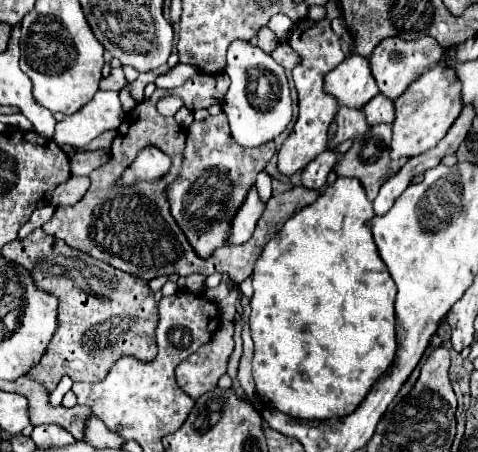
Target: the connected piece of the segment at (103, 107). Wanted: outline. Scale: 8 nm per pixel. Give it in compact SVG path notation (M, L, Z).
M98 90L94 100L82 110L66 116L57 122L54 131L54 142L58 146L86 146L98 134L106 130L116 130L124 120L118 92Z

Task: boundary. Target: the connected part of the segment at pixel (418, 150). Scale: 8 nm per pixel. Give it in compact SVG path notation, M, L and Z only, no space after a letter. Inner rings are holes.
M436 64L424 74L420 74L420 78L416 78L416 82L412 82L412 86L408 86L408 90L400 98L396 98L394 110L396 118L392 122L390 156L394 160L418 156L434 148L444 138L454 120L460 116L460 82L452 74L452 70L448 70L444 64Z

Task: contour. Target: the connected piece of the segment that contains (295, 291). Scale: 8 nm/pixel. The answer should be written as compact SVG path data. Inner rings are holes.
M338 178L332 186L326 188L318 200L306 208L302 208L298 214L294 214L282 230L266 244L260 258L256 260L254 274L252 274L252 286L254 296L250 300L252 314L250 314L250 330L254 340L254 360L252 360L252 376L256 384L256 394L260 402L268 408L274 408L286 416L300 418L300 420L330 420L334 416L348 416L352 414L360 402L366 398L370 388L376 384L376 380L388 370L388 366L396 358L396 334L394 334L394 296L396 296L396 284L392 278L388 278L386 266L380 262L376 244L372 242L372 232L366 226L366 220L374 216L372 202L368 202L364 188L354 178Z

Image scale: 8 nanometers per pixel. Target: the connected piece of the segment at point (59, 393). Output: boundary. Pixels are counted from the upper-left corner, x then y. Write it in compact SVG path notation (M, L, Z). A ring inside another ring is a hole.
M62 378L62 382L50 392L50 400L48 400L50 406L60 406L64 394L66 394L70 388L72 388L72 380L70 380L70 378Z

